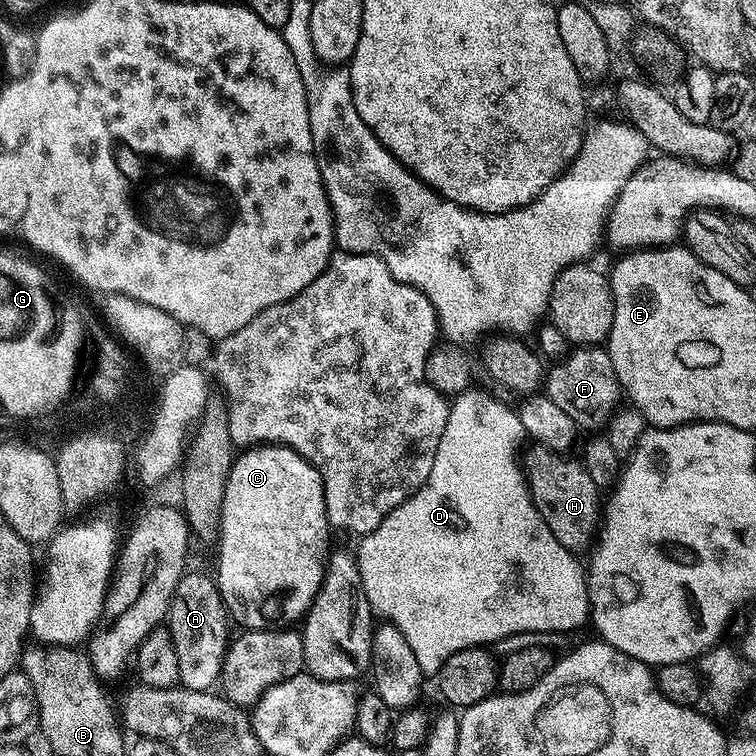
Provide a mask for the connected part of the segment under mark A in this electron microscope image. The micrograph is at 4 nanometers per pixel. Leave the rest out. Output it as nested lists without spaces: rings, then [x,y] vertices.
[[[185,571],[174,590],[166,617],[166,627],[174,638],[174,650],[178,650],[179,687],[210,692],[220,684],[224,652],[230,643],[228,624],[228,609],[224,607],[215,579],[209,573],[207,576],[204,572]]]

